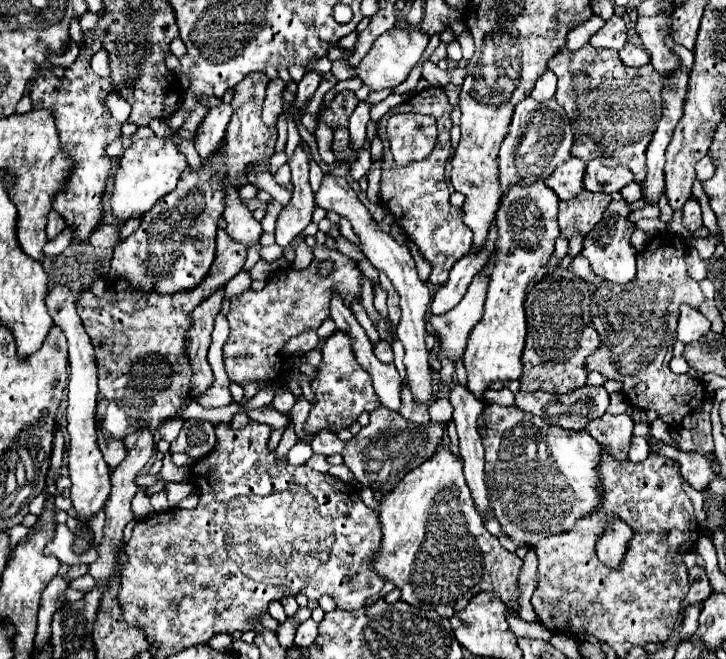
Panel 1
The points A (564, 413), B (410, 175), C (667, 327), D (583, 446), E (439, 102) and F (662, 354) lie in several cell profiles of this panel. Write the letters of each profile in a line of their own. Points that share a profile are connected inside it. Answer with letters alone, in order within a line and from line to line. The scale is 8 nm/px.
A
B E
C F
D

